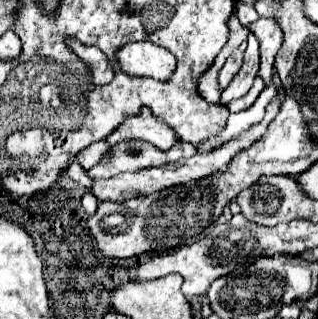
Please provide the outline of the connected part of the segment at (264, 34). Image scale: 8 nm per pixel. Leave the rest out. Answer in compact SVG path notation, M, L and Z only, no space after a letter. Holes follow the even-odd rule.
M259 17L257 21L247 25L251 33L257 35L260 44L260 67L259 75L265 79L265 83L271 83L274 72L274 61L281 43L283 43L283 33L277 21L272 18ZM271 67L271 69L263 69Z

